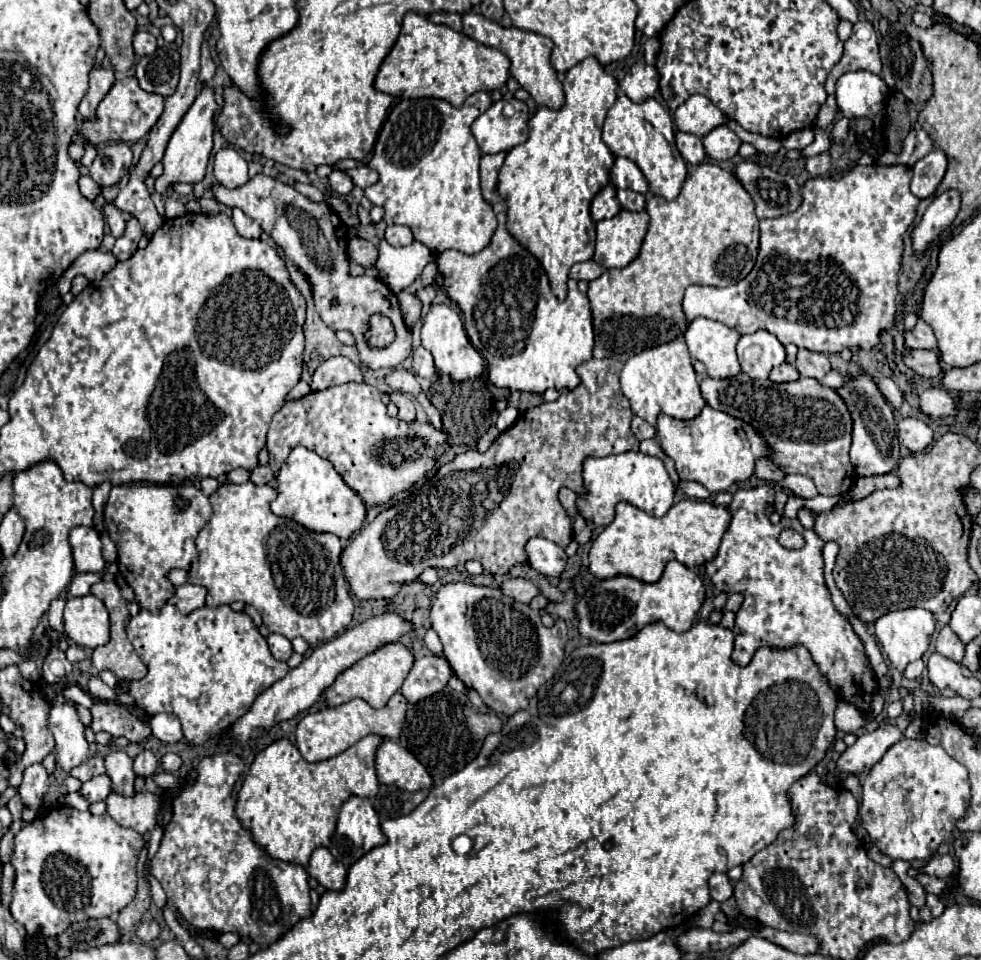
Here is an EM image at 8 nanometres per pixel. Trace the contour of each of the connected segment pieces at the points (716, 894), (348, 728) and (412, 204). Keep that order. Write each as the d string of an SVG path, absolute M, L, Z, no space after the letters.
M714 873L710 879L708 879L708 887L710 887L710 897L714 901L726 901L732 897L732 885L728 881L728 875L726 873Z
M402 693L392 695L392 699L382 709L370 707L364 699L352 699L348 703L338 705L338 707L324 707L316 713L308 713L298 723L296 745L302 753L302 757L306 761L314 763L314 761L324 761L324 759L340 755L342 751L346 751L348 747L352 747L354 743L358 743L362 737L366 737L370 733L376 733L376 735L382 735L382 737L396 741L406 720L406 711L407 703L402 697Z
M484 91L472 93L462 107L454 107L444 99L402 99L398 105L392 107L378 133L368 167L378 171L380 179L378 183L370 185L364 195L372 201L372 205L384 207L384 221L388 225L398 223L410 227L414 239L432 249L432 253L456 249L466 255L474 255L482 251L494 235L496 215L480 193L478 163L482 153L476 145L474 135L470 133L470 125L474 123L474 119L482 115L490 105L492 99Z

